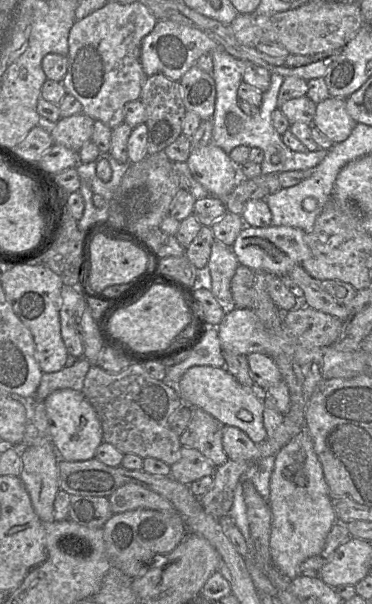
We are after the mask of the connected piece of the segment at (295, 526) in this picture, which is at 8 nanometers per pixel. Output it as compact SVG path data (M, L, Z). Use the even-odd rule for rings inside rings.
M303 428L275 454L270 479L271 557L288 580L300 576L301 564L324 549L327 535L337 522L332 500L310 434Z

